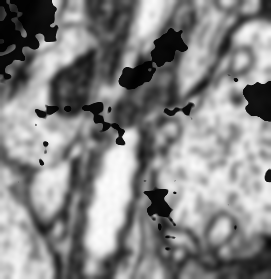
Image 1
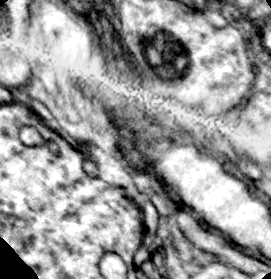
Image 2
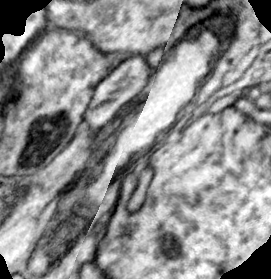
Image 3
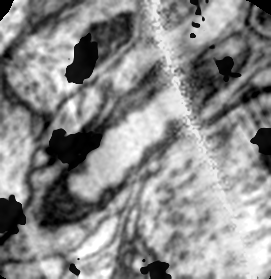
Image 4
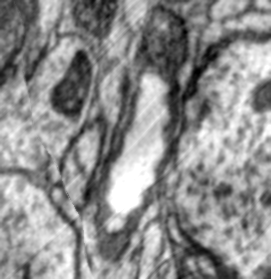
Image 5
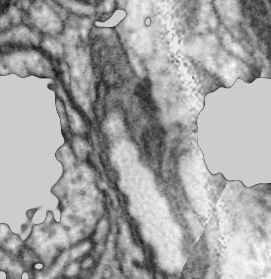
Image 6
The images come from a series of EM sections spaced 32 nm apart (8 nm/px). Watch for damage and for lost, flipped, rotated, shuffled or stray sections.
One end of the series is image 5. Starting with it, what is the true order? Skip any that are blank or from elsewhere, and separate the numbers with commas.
5, 4, 3, 6, 1, 2

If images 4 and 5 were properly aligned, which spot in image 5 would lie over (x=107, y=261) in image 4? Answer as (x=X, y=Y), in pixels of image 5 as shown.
(x=167, y=266)

